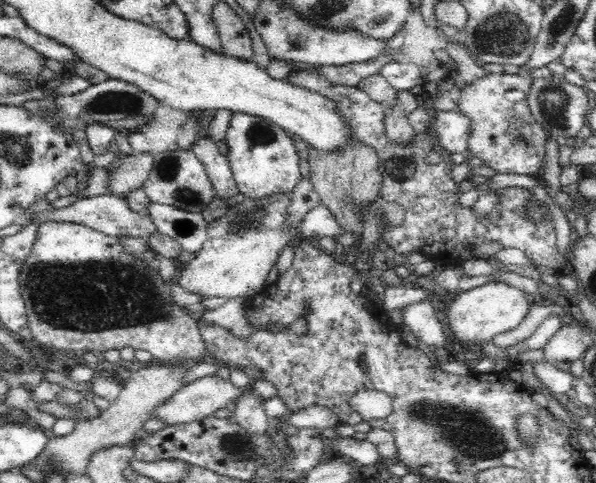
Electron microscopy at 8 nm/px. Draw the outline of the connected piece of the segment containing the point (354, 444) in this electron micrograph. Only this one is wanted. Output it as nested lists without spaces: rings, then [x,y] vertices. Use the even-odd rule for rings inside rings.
[[[321,435],[321,440],[326,448],[332,448],[335,452],[340,452],[342,456],[356,460],[357,464],[361,466],[370,466],[370,464],[382,460],[377,446],[367,439],[358,440],[353,437],[332,439]]]

